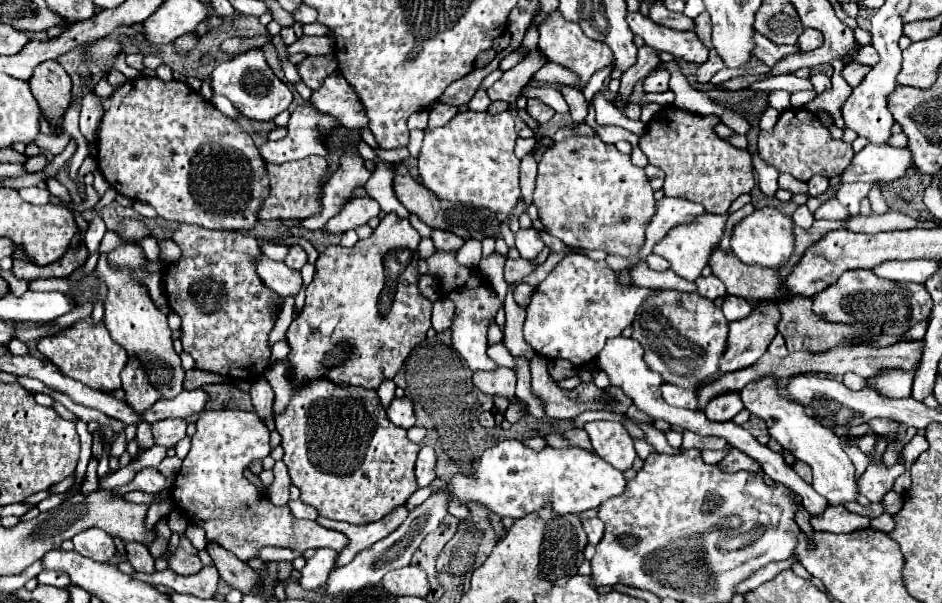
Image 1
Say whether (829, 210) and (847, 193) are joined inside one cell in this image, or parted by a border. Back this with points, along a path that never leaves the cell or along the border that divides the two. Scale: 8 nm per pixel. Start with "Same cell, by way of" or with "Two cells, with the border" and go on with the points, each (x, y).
Two cells, with the border (836, 197), (838, 199), (838, 202), (840, 202), (840, 204), (843, 204), (849, 210), (849, 215)

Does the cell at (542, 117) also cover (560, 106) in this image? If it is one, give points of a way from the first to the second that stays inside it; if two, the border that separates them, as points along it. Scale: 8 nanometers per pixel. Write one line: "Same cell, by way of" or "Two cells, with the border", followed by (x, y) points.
Two cells, with the border (528, 99), (540, 99), (544, 104), (547, 104), (550, 108), (553, 108), (557, 113)

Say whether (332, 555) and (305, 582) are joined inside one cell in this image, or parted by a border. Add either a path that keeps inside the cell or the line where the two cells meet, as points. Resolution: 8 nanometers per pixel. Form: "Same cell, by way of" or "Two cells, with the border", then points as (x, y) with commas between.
Same cell, by way of (320, 574)

